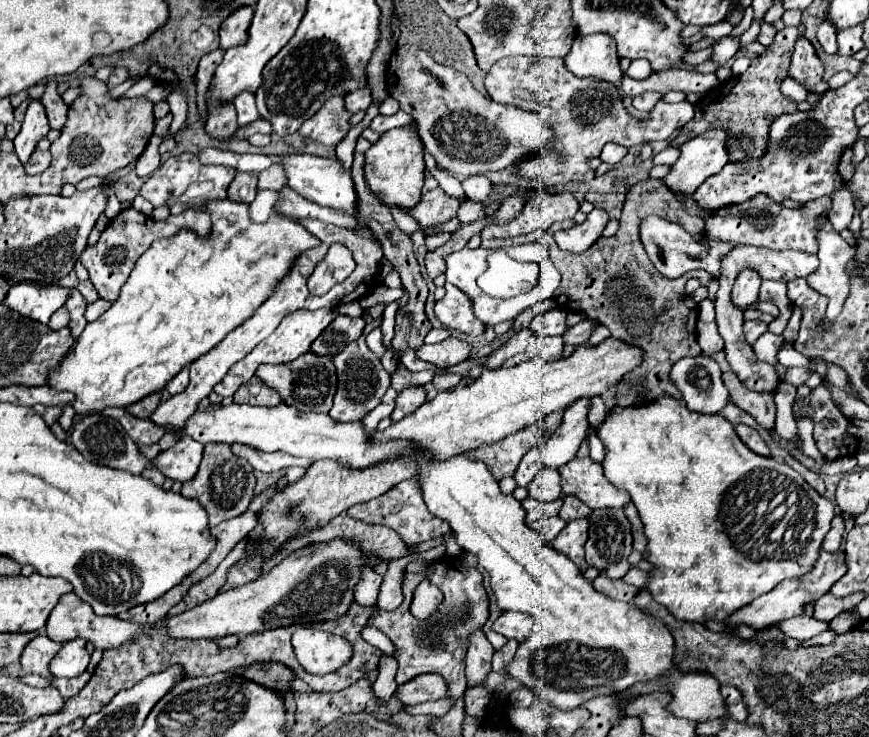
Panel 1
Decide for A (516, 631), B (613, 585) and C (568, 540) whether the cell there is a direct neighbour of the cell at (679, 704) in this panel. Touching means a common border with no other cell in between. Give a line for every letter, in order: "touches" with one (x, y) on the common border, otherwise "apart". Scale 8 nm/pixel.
A: touches (528, 614)
B: touches (608, 595)
C: touches (566, 556)

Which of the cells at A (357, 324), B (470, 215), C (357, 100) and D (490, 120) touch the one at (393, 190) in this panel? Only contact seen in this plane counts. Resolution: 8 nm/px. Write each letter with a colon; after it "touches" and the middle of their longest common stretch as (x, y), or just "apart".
A: apart
B: apart
C: apart
D: touches (419, 135)

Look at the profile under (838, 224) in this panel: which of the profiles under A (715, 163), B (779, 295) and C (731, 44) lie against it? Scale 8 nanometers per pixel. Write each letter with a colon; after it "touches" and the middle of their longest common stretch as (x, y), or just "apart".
A: apart
B: apart
C: apart

